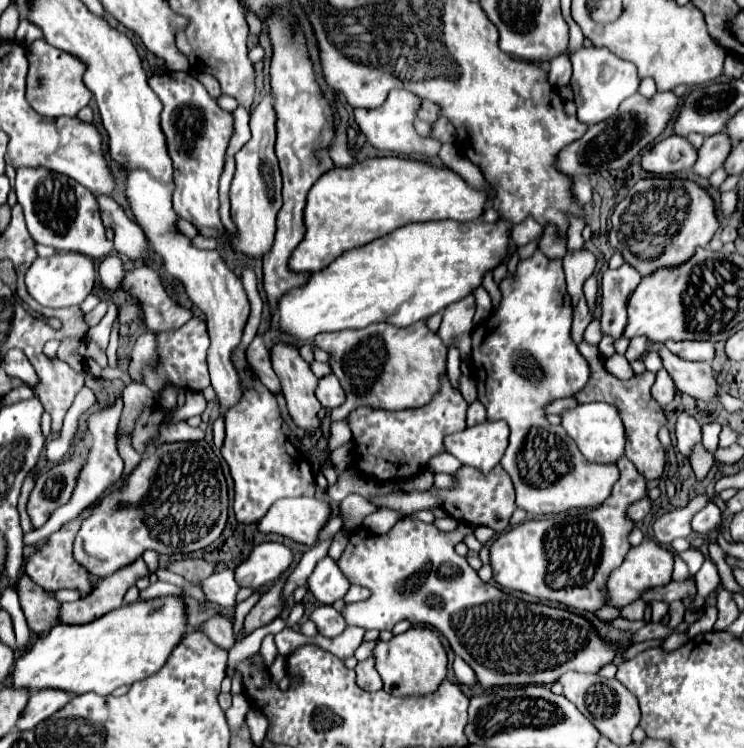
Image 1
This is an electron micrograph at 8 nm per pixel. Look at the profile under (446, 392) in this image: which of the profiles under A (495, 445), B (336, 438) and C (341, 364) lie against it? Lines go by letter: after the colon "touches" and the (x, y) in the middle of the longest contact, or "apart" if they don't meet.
A: touches (449, 434)
B: touches (349, 429)
C: touches (401, 408)

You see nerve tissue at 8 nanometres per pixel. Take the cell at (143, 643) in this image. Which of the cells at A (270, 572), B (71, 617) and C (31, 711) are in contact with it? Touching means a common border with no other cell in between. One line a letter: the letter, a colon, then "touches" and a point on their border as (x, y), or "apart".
A: apart
B: touches (93, 620)
C: touches (55, 688)

